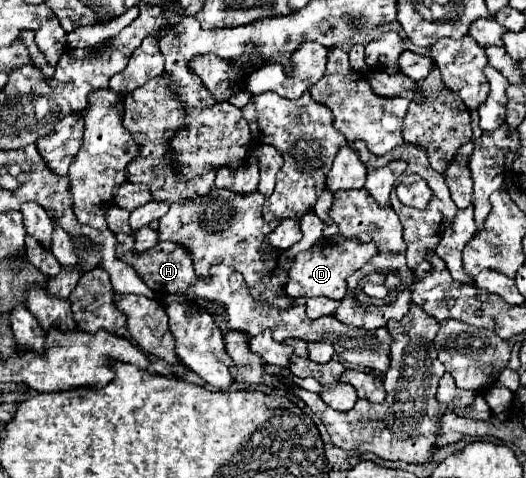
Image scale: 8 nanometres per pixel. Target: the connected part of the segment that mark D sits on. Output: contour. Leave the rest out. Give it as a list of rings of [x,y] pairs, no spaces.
[[[338,234],[322,238],[310,250],[304,250],[294,258],[294,264],[288,272],[286,294],[294,298],[326,296],[342,300],[346,296],[346,278],[358,268],[362,268],[362,264],[366,264],[376,252],[378,250],[374,248],[374,244],[358,244],[358,240],[342,240],[342,236]]]

